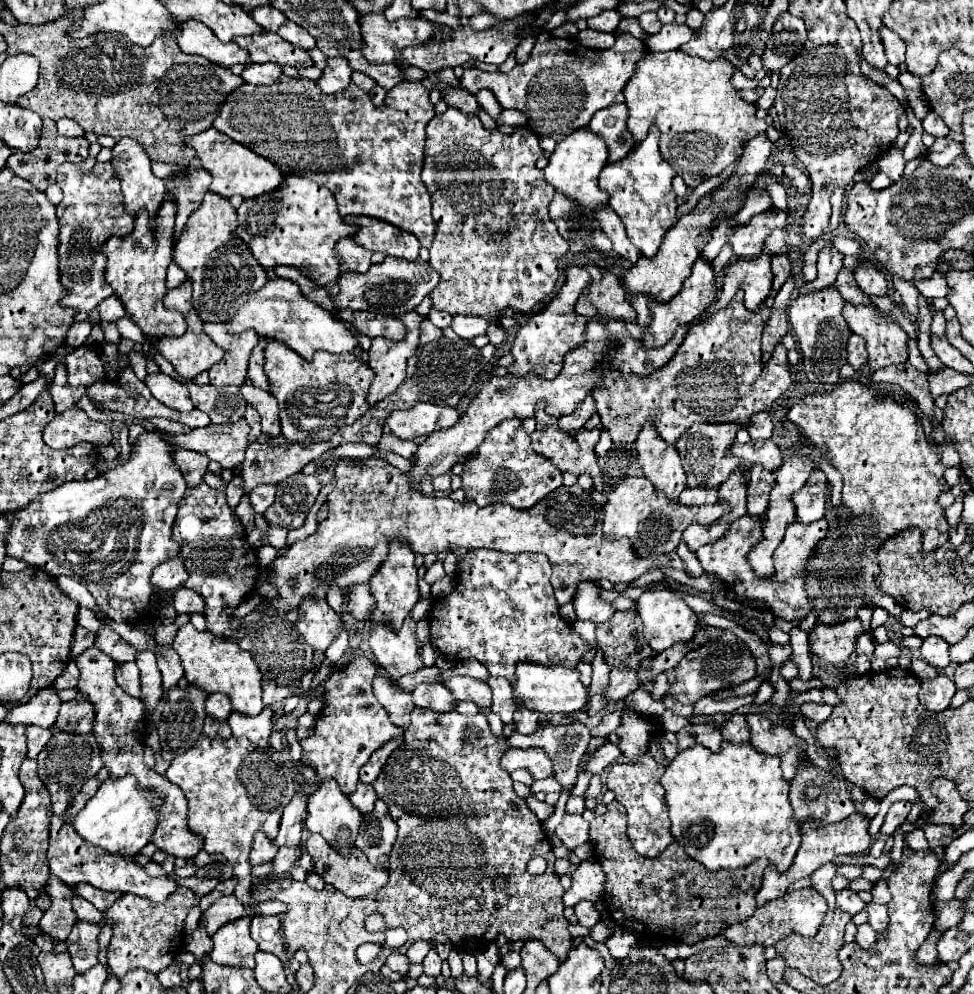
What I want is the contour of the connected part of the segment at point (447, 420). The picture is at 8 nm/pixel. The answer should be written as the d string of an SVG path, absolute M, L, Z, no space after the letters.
M418 403L408 411L394 411L386 419L386 425L396 437L412 439L416 435L428 435L436 427L450 427L458 417L460 411L456 407Z

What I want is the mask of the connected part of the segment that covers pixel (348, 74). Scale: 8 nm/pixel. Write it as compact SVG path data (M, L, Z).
M334 57L328 59L328 67L324 69L324 75L316 83L326 95L332 95L336 91L344 91L350 85L350 81L352 81L352 69L348 59Z

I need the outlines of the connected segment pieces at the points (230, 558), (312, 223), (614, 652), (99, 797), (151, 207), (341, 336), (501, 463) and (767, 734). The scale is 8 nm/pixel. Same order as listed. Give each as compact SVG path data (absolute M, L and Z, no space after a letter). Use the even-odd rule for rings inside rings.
M206 483L196 489L188 489L178 505L178 515L172 527L172 539L180 543L180 557L190 573L184 587L202 595L208 619L208 631L224 637L242 637L244 633L230 627L232 611L246 599L256 587L256 553L246 543L246 531L234 517L234 511L226 505L224 493L208 487Z
M284 175L282 187L276 191L270 191L268 195L260 195L260 199L244 199L242 205L238 207L238 227L236 227L236 237L246 241L254 257L264 269L270 269L274 265L296 265L296 267L310 267L312 277L318 285L328 285L340 275L340 263L336 255L336 243L346 237L354 235L360 227L344 223L344 219L338 213L336 199L334 195L324 187L318 185L310 179L300 179L294 175Z
M636 609L616 611L612 619L600 623L596 629L596 641L600 643L608 665L620 667L626 661L626 665L638 669L640 659L656 655L642 635L642 621Z
M126 775L122 779L106 779L98 793L84 805L84 809L74 819L76 833L86 839L88 843L102 847L110 855L124 855L134 857L140 853L140 849L150 841L158 815L156 807L162 803L162 799L154 793L140 791L136 787L136 779Z
M120 139L114 149L112 149L112 159L110 159L112 167L116 167L116 177L120 179L122 185L122 195L124 195L124 209L128 211L128 215L136 217L142 211L148 213L150 221L154 221L158 209L162 207L162 203L168 199L170 191L166 187L164 179L158 179L152 173L152 163L148 159L148 155L144 153L142 145L136 143L134 139Z
M276 277L270 279L252 299L230 319L230 331L242 333L244 329L254 329L260 337L272 337L284 341L290 349L300 353L304 359L312 361L316 351L328 353L354 353L358 347L358 331L348 321L334 317L332 311L326 311L318 303L304 297L298 283L290 279Z
M508 419L494 427L478 447L478 453L464 461L462 489L466 501L474 501L478 507L486 507L488 503L508 503L514 509L524 511L560 485L562 473L532 449L530 435L522 429L520 419Z
M748 713L746 721L750 725L750 743L758 753L770 753L780 757L782 775L790 783L800 769L804 769L806 741L798 737L790 727L770 723L770 719L762 713Z

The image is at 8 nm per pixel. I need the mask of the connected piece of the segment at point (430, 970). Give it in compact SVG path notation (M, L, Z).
M432 947L430 953L424 957L422 967L424 967L424 973L430 975L430 977L438 977L438 975L440 975L440 957L438 957L438 951L436 951L434 947Z

